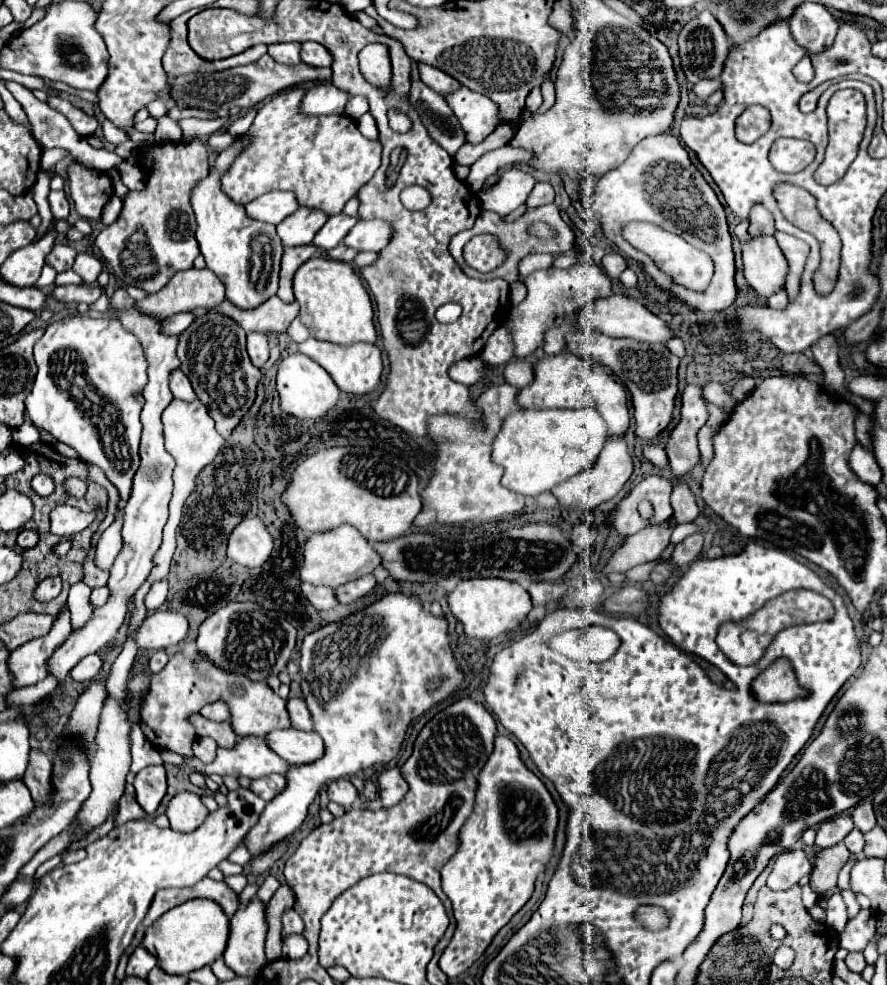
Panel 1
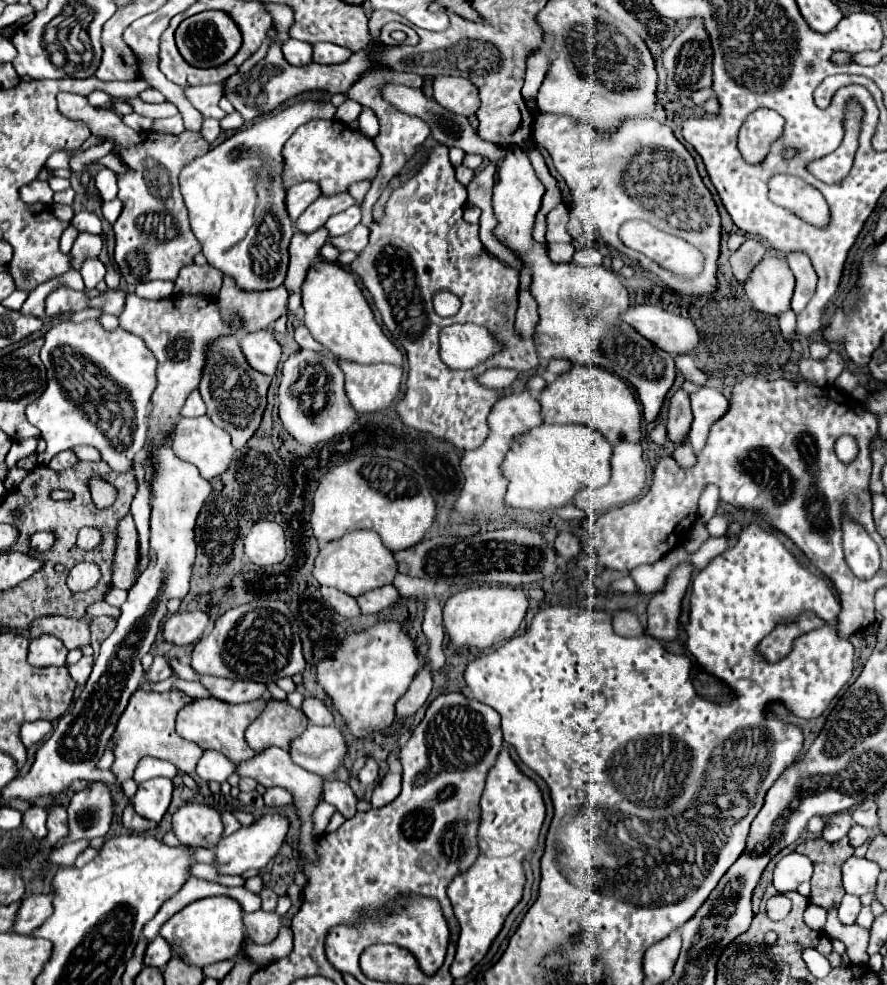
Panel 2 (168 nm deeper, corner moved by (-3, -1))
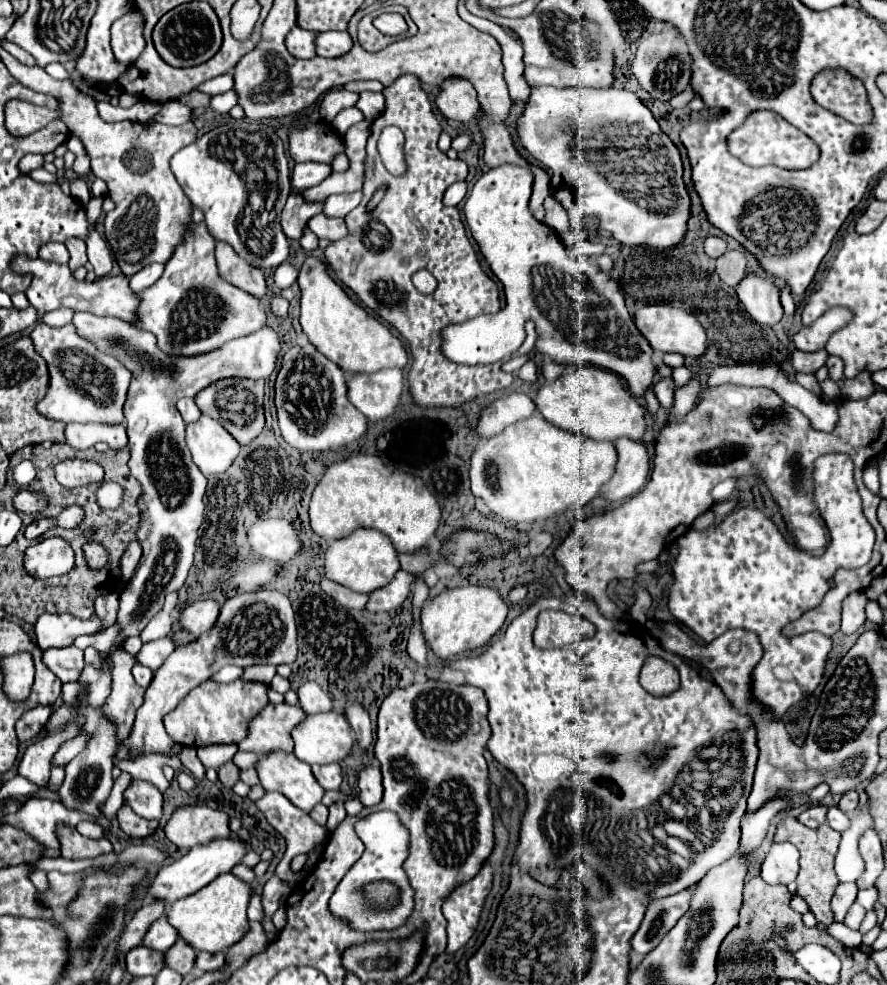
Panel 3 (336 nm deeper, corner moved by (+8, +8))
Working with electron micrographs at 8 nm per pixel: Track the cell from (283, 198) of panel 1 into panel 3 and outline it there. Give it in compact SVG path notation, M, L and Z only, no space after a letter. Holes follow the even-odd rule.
M298 163L292 171L292 193L300 193L312 185L318 185L332 173L330 165L318 163Z

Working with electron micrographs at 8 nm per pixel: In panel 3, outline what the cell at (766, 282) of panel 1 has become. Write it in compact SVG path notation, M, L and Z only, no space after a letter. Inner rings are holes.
M748 273L736 285L736 293L754 321L774 325L782 319L784 311L780 305L780 289L774 285L774 281L768 281L756 273Z

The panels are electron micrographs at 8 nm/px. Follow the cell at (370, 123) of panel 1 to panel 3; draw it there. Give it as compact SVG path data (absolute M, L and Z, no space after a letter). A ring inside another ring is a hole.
M362 91L362 93L360 93L360 99L358 99L358 103L356 103L356 107L362 109L364 119L372 123L376 117L382 115L382 109L384 109L384 97L382 97L382 93Z

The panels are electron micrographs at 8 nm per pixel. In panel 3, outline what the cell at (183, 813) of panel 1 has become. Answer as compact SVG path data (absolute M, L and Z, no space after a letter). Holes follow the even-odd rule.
M206 805L180 807L168 819L164 833L174 845L190 849L194 845L208 843L210 839L228 837L228 815Z

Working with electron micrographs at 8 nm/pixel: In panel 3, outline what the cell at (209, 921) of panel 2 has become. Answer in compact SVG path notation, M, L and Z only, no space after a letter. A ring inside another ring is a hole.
M224 873L216 877L210 885L206 885L206 889L200 889L190 897L182 897L170 903L166 919L178 931L178 937L184 939L190 947L198 951L220 953L226 951L236 941L240 941L242 933L246 933L248 899L250 899L250 887L232 873Z

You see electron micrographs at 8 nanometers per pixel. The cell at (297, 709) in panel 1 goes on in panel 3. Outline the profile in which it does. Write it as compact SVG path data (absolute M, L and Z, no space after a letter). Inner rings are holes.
M308 681L298 687L298 705L304 713L322 713L332 709L332 699L322 691L320 685Z

